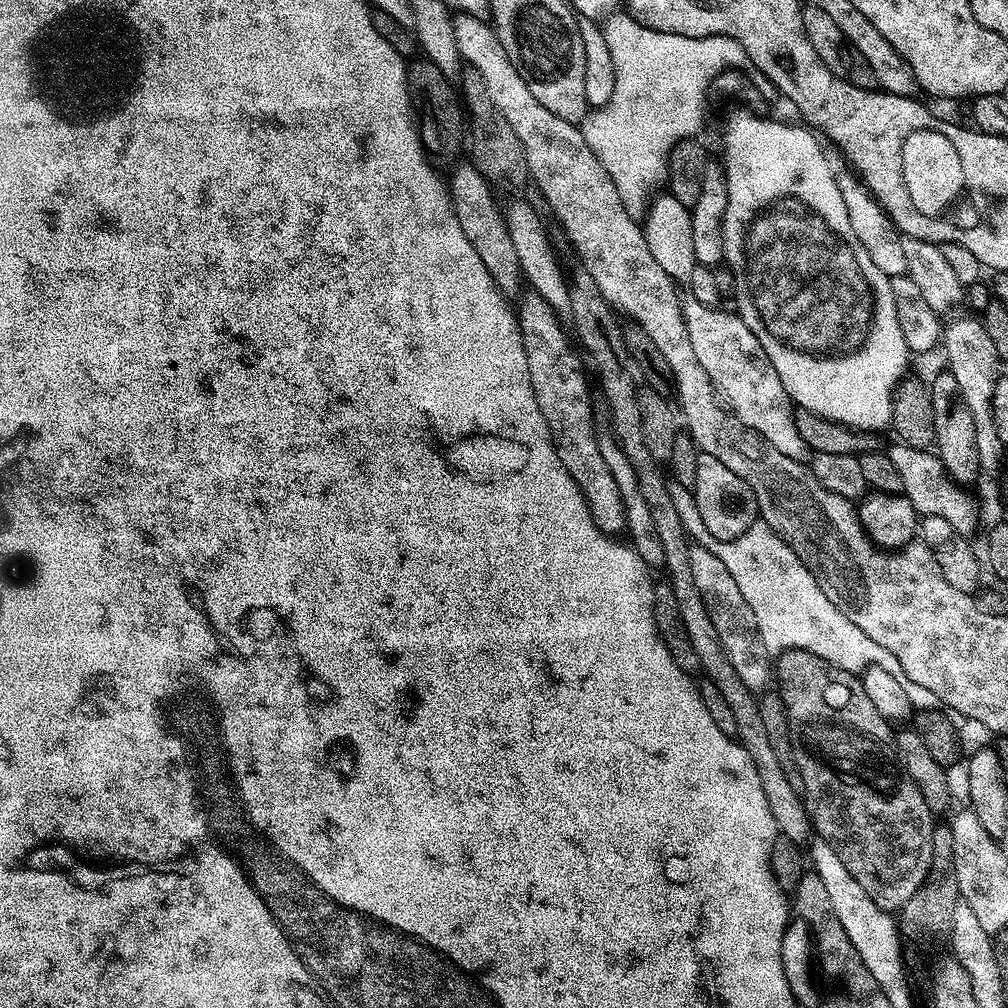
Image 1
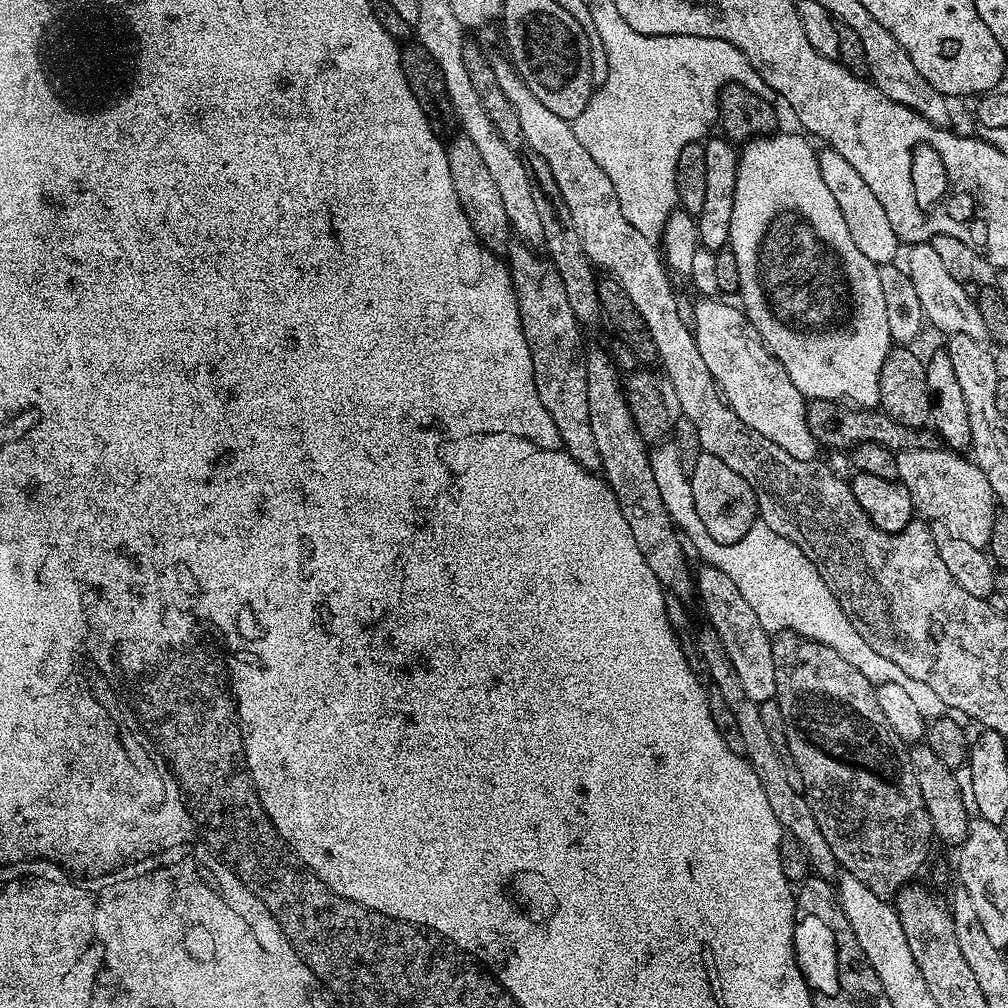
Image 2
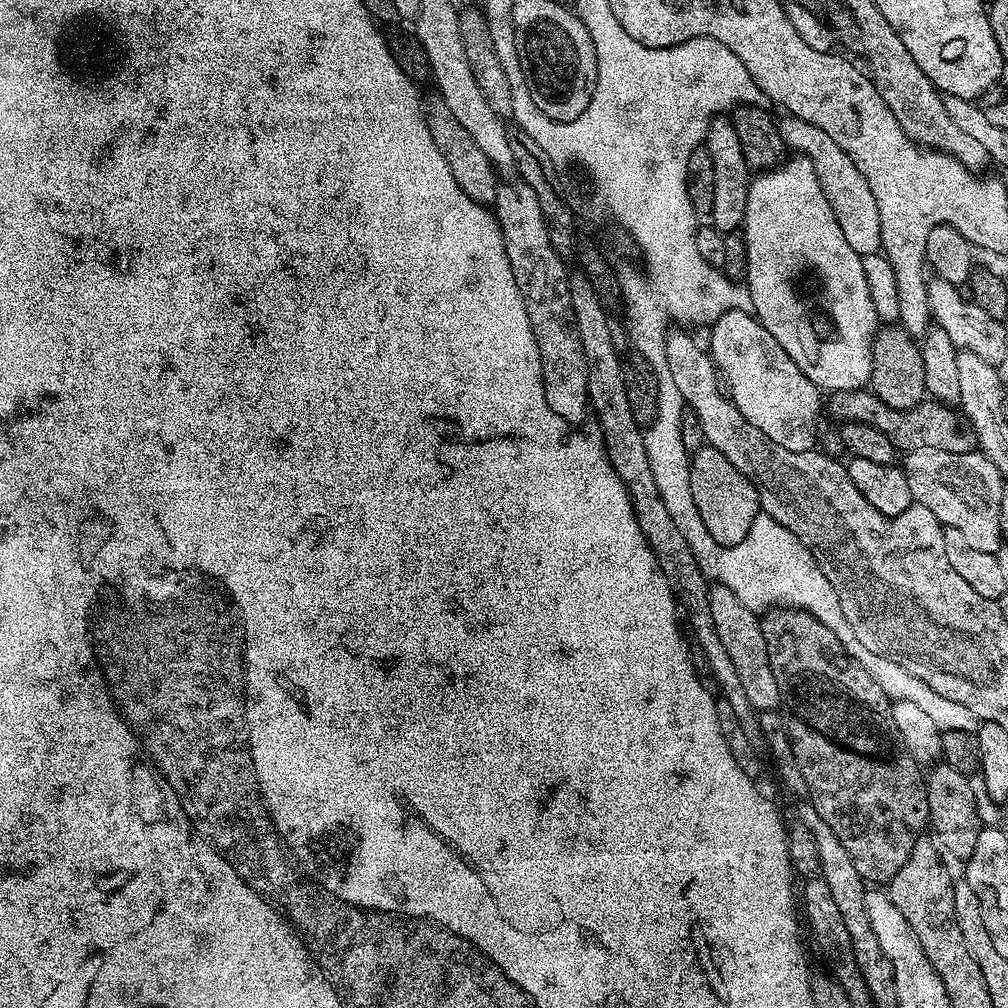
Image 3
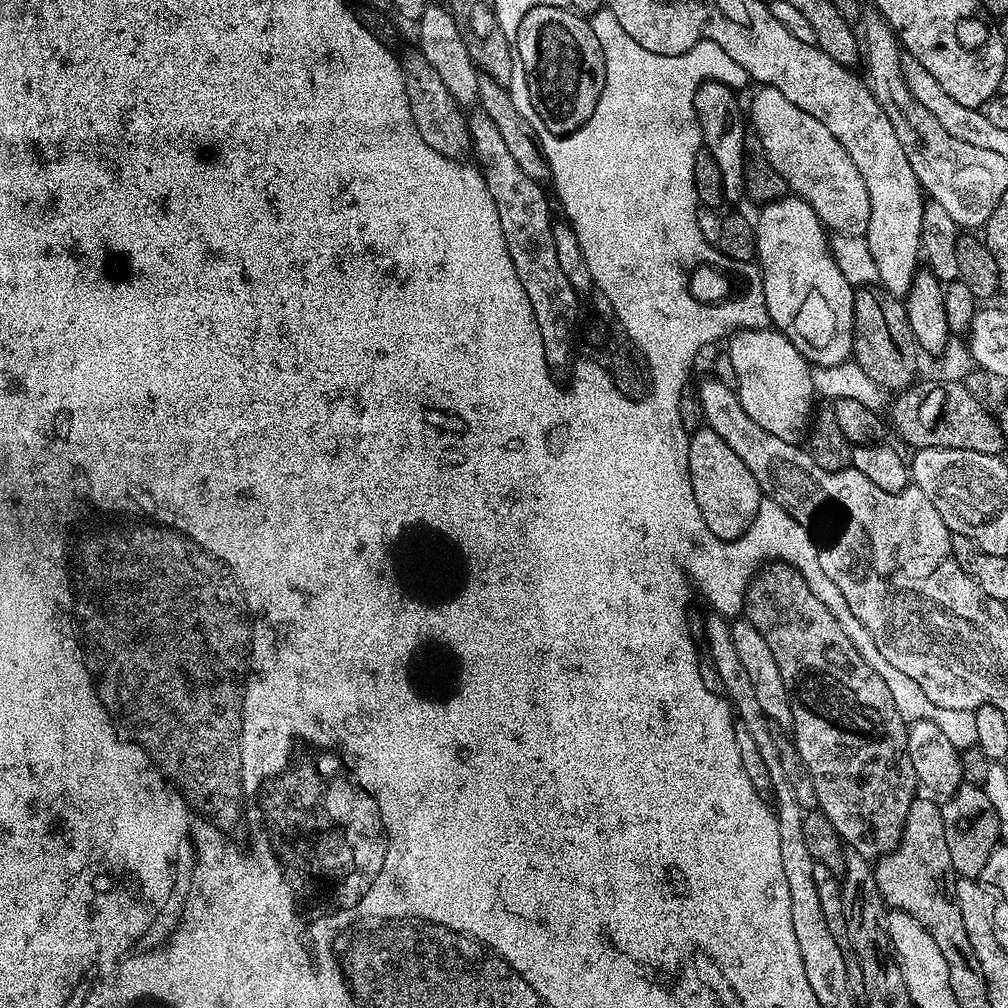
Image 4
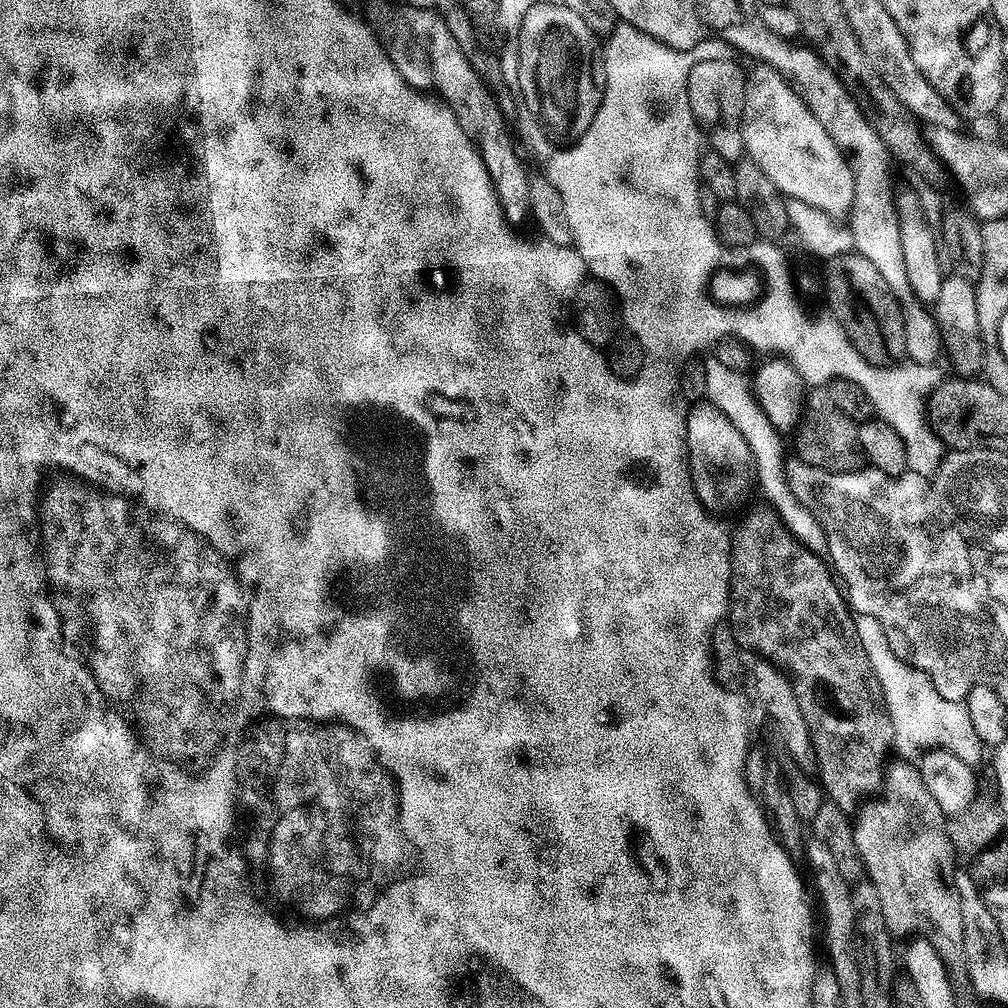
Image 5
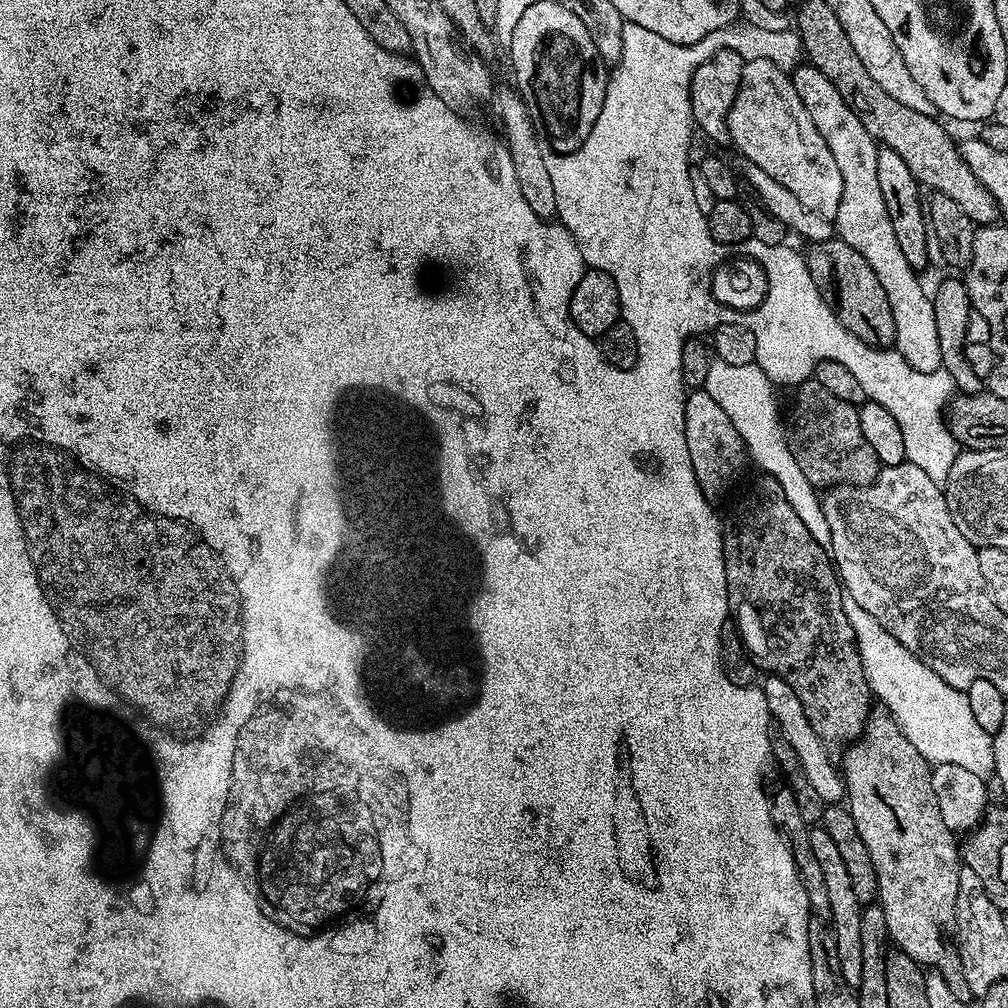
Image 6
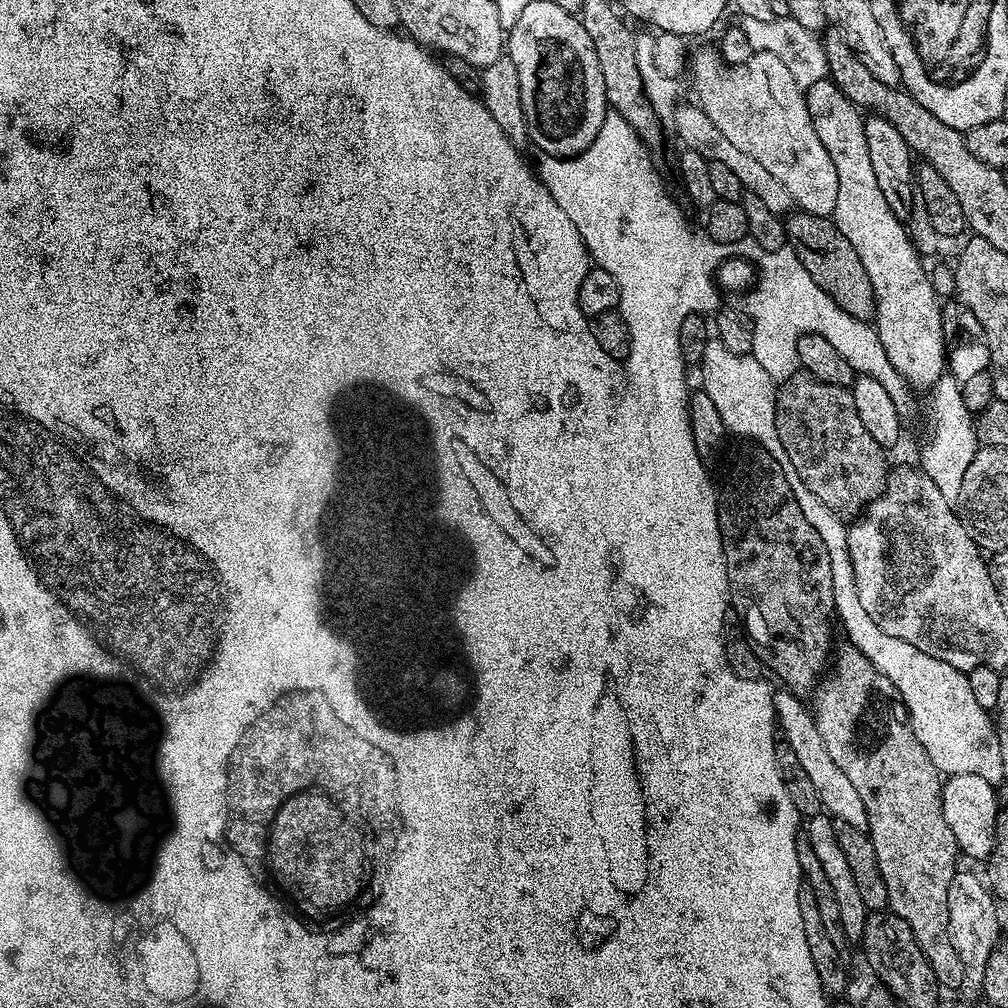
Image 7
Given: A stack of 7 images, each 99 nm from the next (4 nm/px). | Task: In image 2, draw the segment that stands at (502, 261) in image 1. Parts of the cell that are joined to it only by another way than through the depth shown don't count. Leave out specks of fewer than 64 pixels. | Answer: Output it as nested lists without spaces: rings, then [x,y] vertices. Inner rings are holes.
[[[456,134],[452,141],[447,141],[446,151],[450,162],[450,179],[454,181],[454,194],[458,194],[458,202],[466,218],[470,218],[470,226],[484,247],[497,254],[503,253],[510,243],[510,225],[506,209],[502,207],[502,194],[498,194],[498,185],[494,183],[486,162],[482,162],[478,146],[474,146],[468,136]]]

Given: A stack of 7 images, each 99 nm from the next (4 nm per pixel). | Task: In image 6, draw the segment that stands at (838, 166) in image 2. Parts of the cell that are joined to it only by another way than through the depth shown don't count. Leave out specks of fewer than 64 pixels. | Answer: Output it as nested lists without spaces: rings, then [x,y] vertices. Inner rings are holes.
[[[767,58],[745,63],[744,77],[728,115],[728,138],[743,159],[762,166],[774,182],[782,182],[810,210],[835,221],[838,202],[842,202],[842,173],[784,68]]]

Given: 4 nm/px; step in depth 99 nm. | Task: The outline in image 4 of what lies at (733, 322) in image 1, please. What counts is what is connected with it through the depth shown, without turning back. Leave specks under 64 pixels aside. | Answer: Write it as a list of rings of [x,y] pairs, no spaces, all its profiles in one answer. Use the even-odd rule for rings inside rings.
[[[771,327],[746,328],[735,335],[727,341],[726,353],[738,374],[736,394],[740,397],[742,410],[746,410],[766,434],[799,445],[800,439],[809,435],[814,420],[812,403],[818,400],[812,381],[813,365],[781,332]]]

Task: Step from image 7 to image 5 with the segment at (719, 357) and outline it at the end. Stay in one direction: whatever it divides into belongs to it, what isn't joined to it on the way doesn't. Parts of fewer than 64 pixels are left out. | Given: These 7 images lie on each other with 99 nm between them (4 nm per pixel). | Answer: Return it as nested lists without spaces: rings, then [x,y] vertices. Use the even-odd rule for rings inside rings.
[[[711,361],[706,366],[706,397],[707,403],[712,404],[716,409],[722,410],[730,422],[734,423],[738,432],[743,435],[746,444],[752,452],[753,465],[760,471],[783,469],[785,454],[782,446],[783,435],[777,431],[773,423],[766,417],[760,408],[755,393],[751,390],[749,379],[734,370],[728,370],[718,361]]]

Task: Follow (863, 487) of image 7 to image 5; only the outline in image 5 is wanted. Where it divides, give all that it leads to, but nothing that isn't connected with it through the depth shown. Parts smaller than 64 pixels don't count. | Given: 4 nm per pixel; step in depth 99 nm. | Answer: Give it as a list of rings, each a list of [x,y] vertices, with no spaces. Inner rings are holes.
[[[813,387],[805,395],[804,414],[795,429],[795,436],[795,455],[815,468],[827,472],[857,472],[865,463],[864,451],[858,442],[858,425],[834,406],[834,398],[830,398],[827,387]]]

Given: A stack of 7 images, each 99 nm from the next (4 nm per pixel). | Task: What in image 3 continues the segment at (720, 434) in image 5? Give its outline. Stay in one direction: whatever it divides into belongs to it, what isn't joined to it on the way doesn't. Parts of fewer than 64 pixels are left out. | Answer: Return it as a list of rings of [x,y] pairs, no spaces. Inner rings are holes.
[[[707,446],[691,453],[690,485],[694,503],[702,514],[703,525],[714,542],[720,543],[724,548],[733,548],[742,542],[742,538],[746,538],[746,534],[750,534],[750,526],[754,526],[757,516],[762,512],[758,490],[750,478],[738,470],[738,466],[726,459],[726,454],[718,454],[718,450]]]

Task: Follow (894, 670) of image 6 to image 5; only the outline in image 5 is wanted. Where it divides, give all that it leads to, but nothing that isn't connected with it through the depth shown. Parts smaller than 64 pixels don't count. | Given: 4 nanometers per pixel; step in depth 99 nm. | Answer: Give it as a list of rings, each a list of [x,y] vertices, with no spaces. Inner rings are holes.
[[[856,616],[856,629],[862,642],[862,650],[866,650],[866,658],[870,658],[870,666],[880,679],[884,701],[894,722],[897,741],[905,740],[906,743],[913,744],[916,750],[945,748],[950,754],[962,758],[962,762],[973,766],[979,765],[985,759],[986,746],[978,738],[978,733],[970,723],[970,714],[964,703],[942,698],[942,694],[934,690],[926,673],[911,668],[909,664],[898,659],[894,650],[890,650],[890,642],[886,642],[886,634],[882,634],[882,626],[878,626],[874,618]]]

